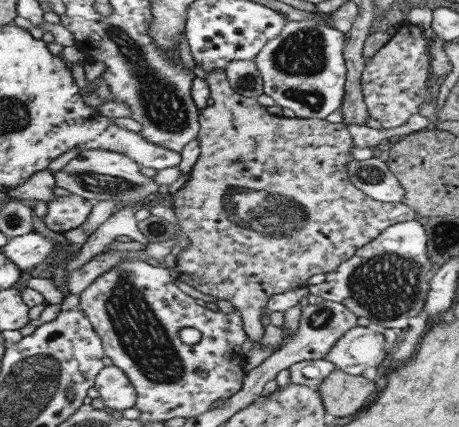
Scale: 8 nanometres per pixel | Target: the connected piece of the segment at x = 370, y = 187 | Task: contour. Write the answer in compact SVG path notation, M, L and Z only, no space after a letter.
M374 156L361 161L352 159L346 165L346 174L349 183L367 197L385 203L402 203L404 188L389 171L386 162Z

